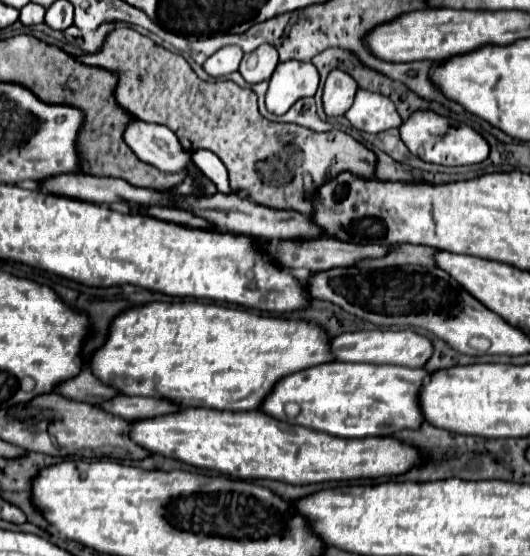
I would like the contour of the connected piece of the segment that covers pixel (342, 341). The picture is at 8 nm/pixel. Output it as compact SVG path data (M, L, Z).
M404 329L404 331L356 331L344 333L332 339L332 351L336 361L354 361L354 363L390 363L390 365L406 365L406 367L424 367L426 361L434 353L434 345L428 337Z

